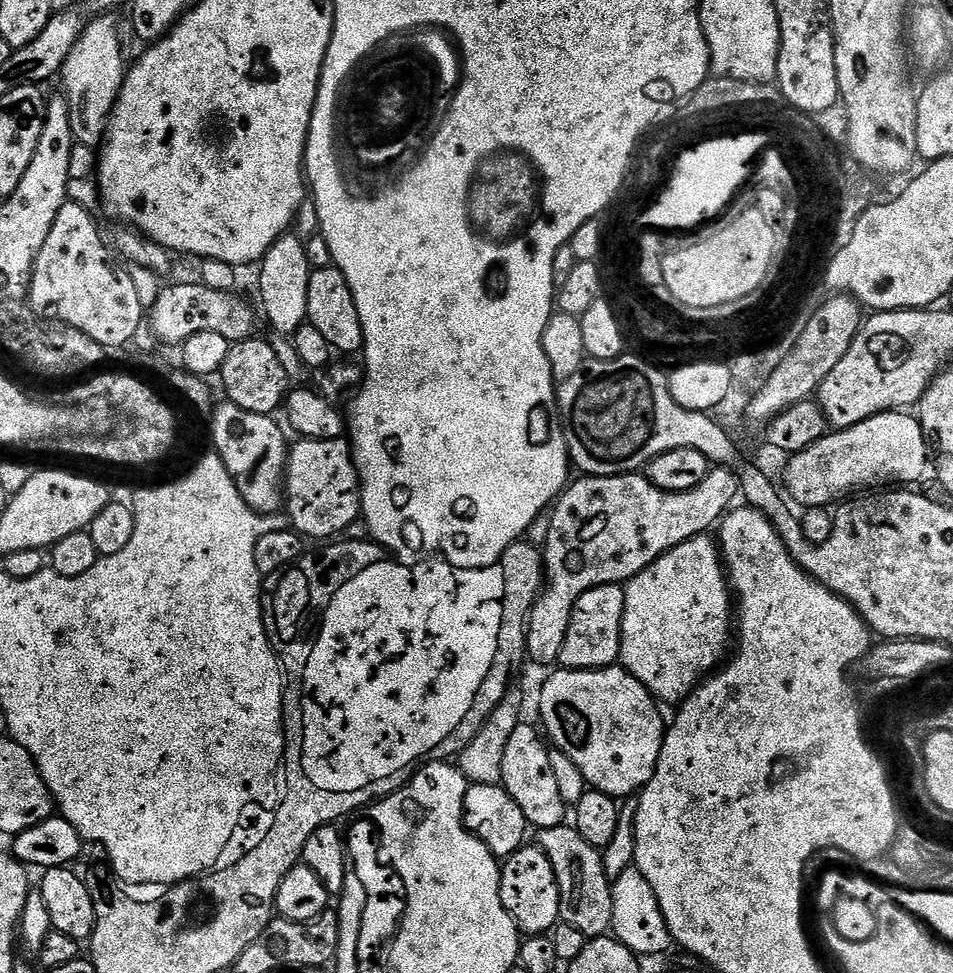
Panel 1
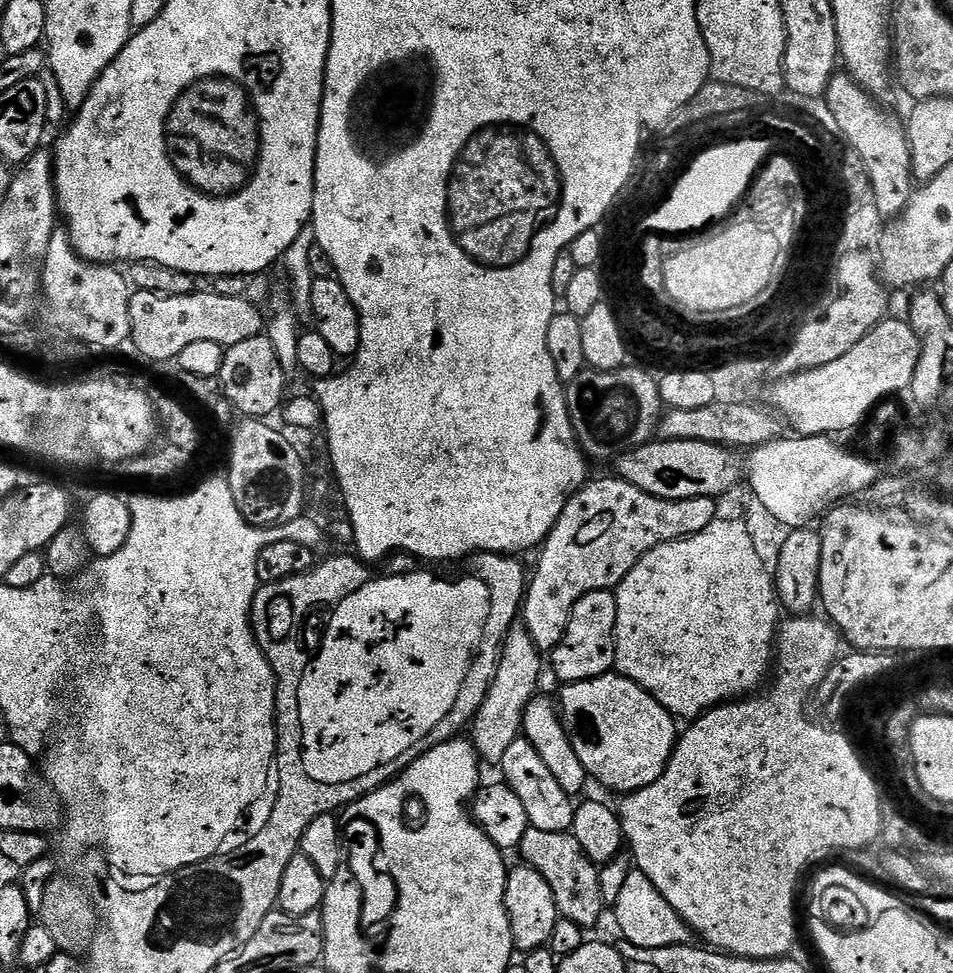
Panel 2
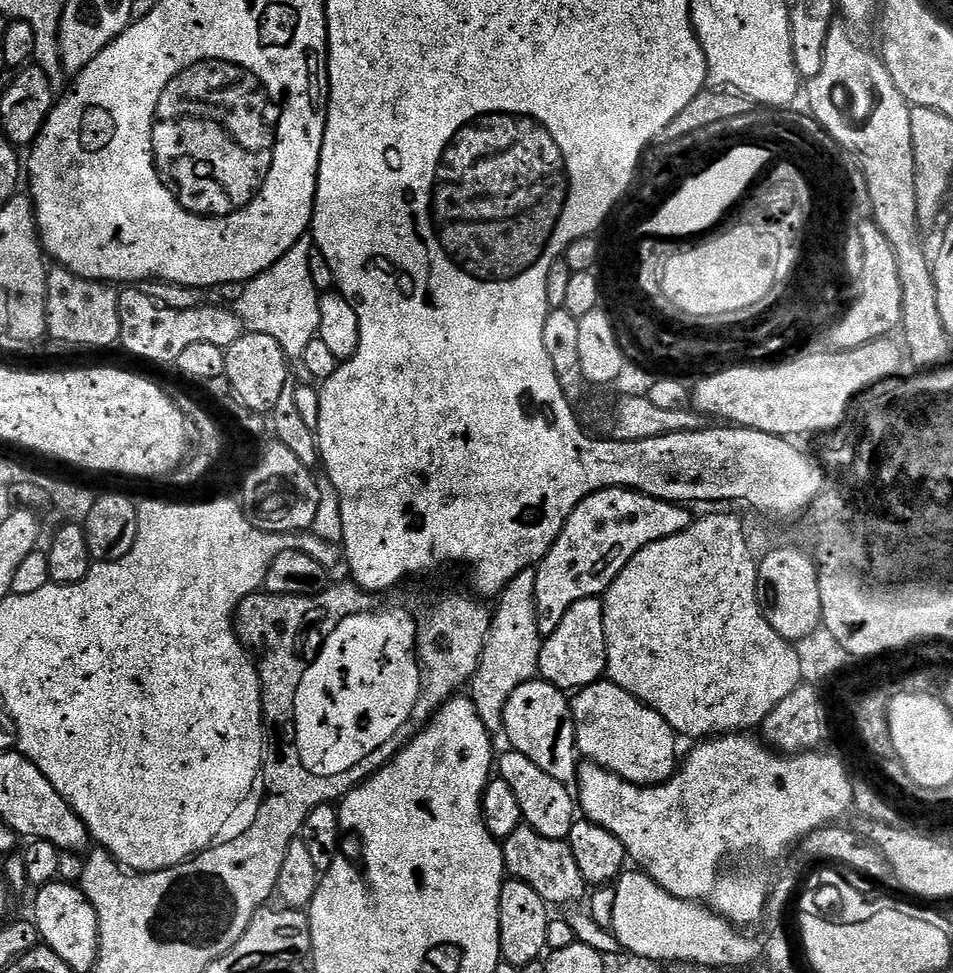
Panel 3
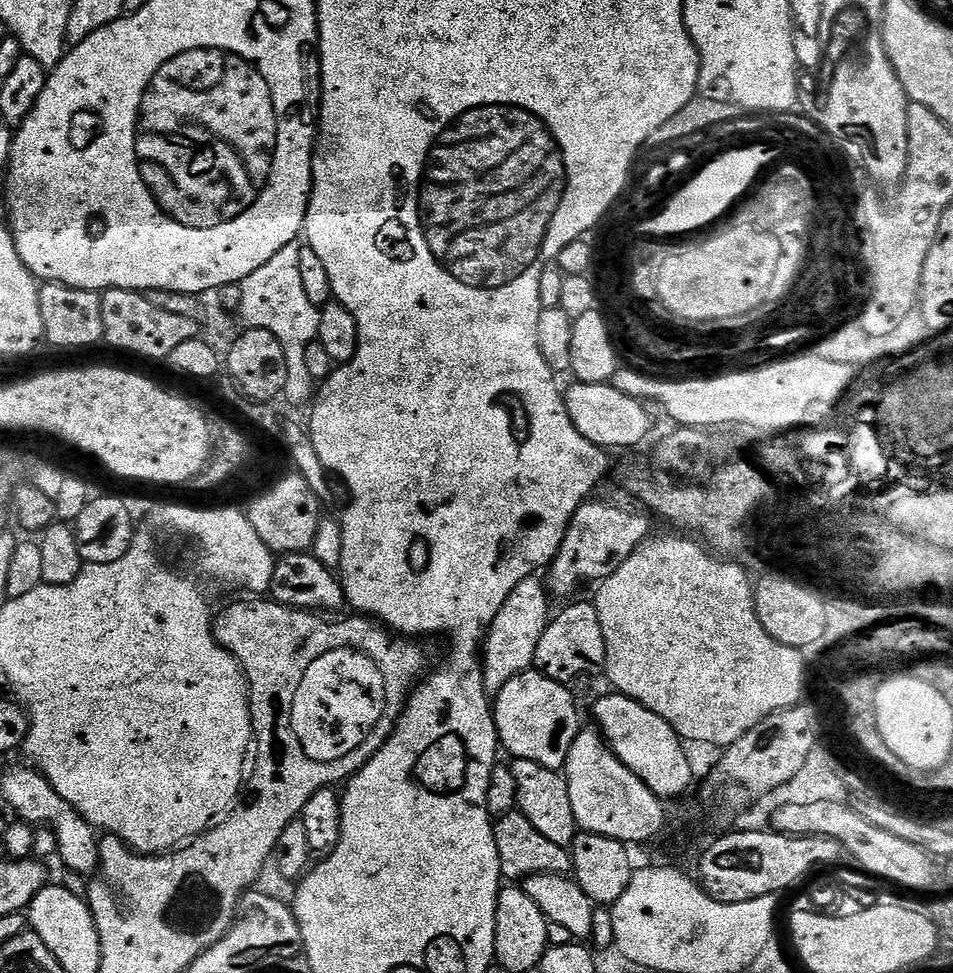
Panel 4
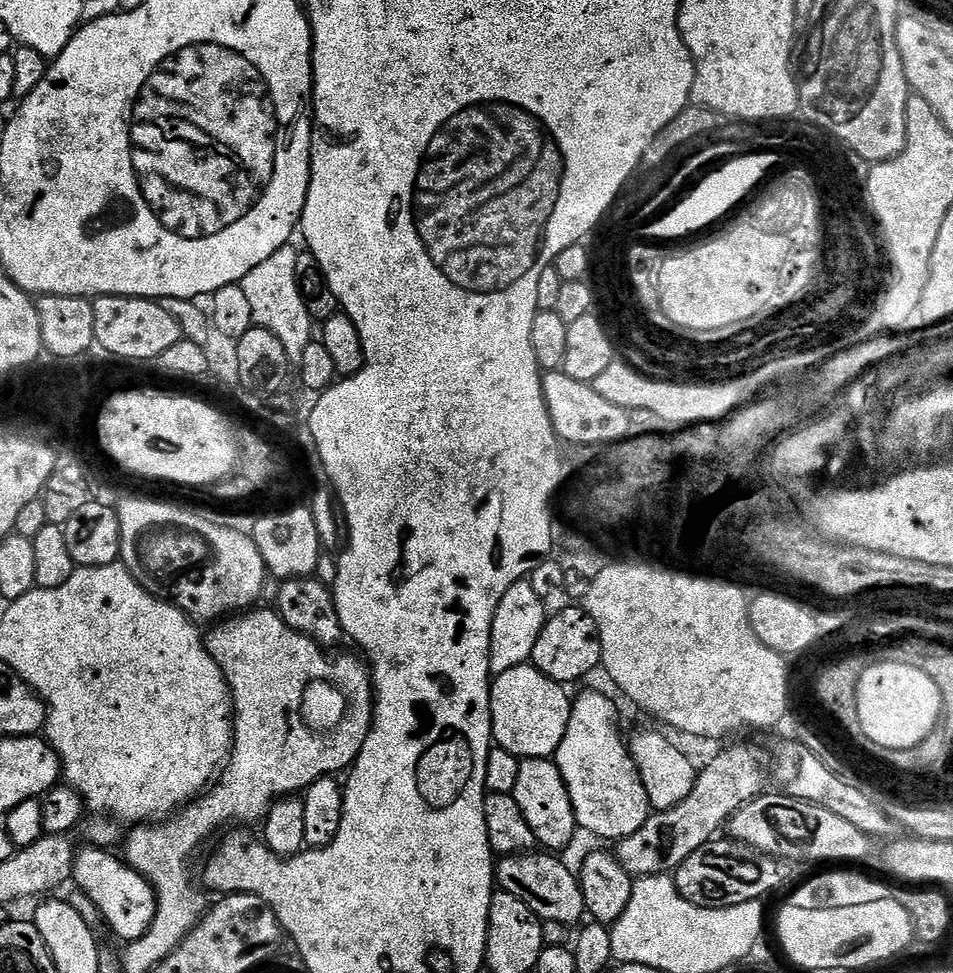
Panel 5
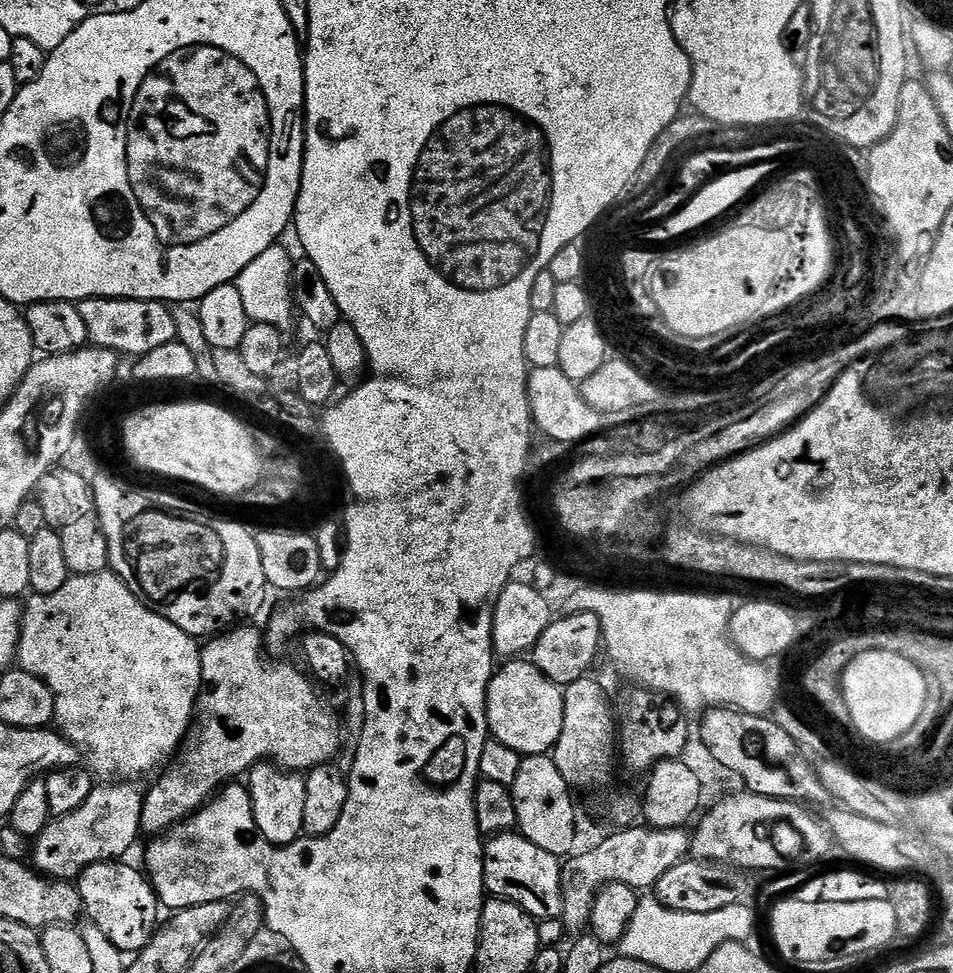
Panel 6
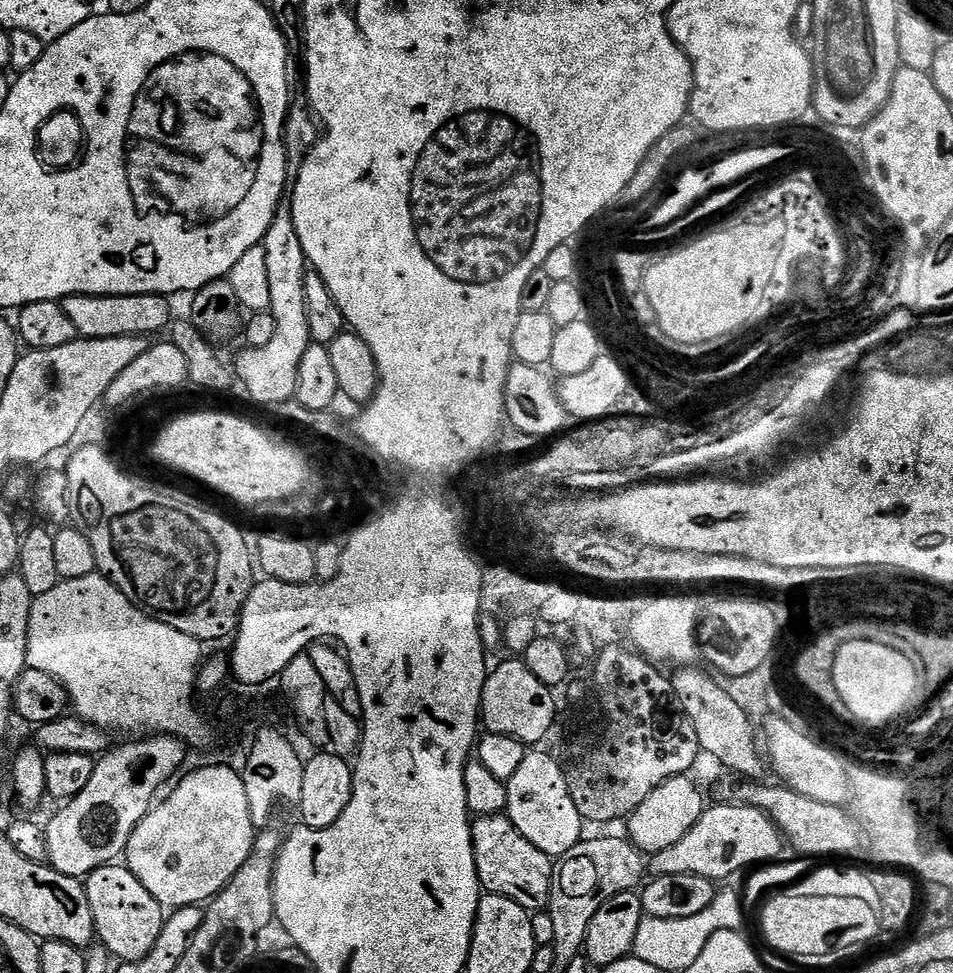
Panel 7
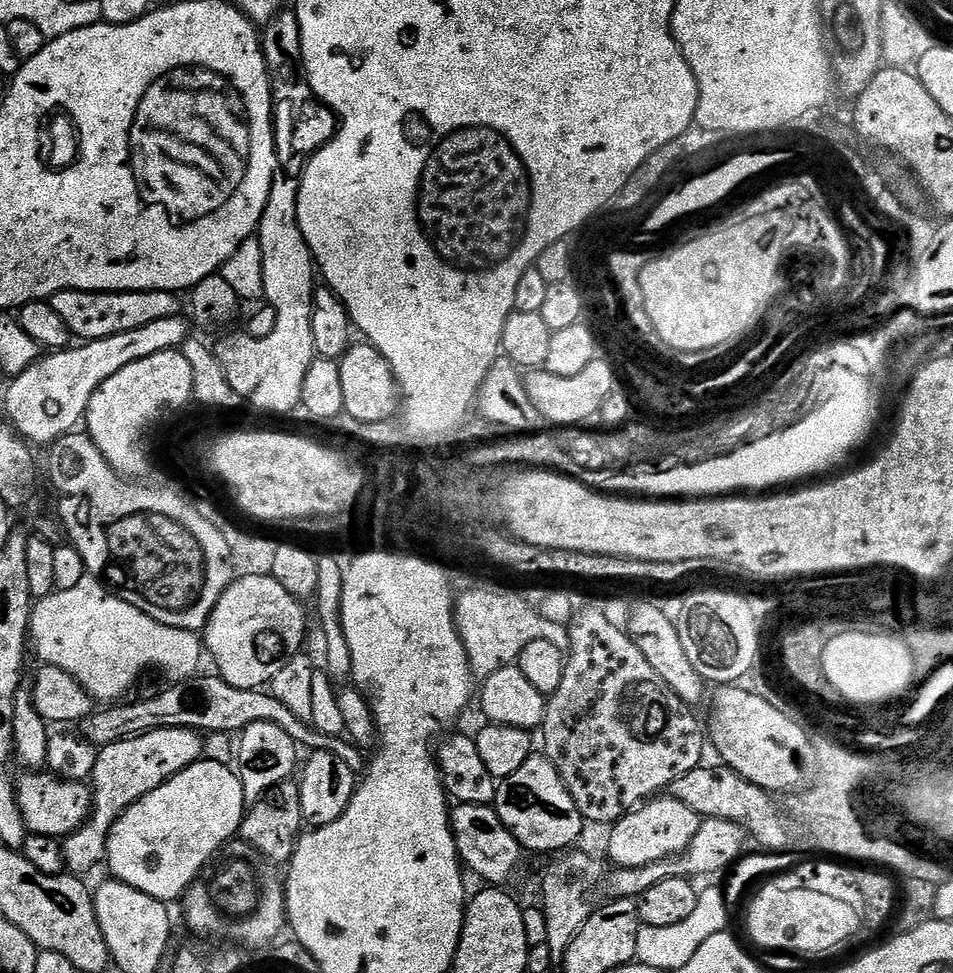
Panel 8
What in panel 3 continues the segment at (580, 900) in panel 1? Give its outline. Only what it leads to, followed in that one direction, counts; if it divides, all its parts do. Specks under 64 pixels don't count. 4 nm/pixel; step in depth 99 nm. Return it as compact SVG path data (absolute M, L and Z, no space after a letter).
M522 826L518 830L514 830L514 834L507 836L502 842L504 849L504 871L511 879L526 882L526 886L534 886L534 890L538 890L538 894L549 906L556 904L574 904L576 906L580 899L582 901L586 896L586 885L582 878L582 870L578 870L578 862L574 859L574 850L570 850L567 840L555 840L554 838L546 838L542 834L538 834L527 826Z

